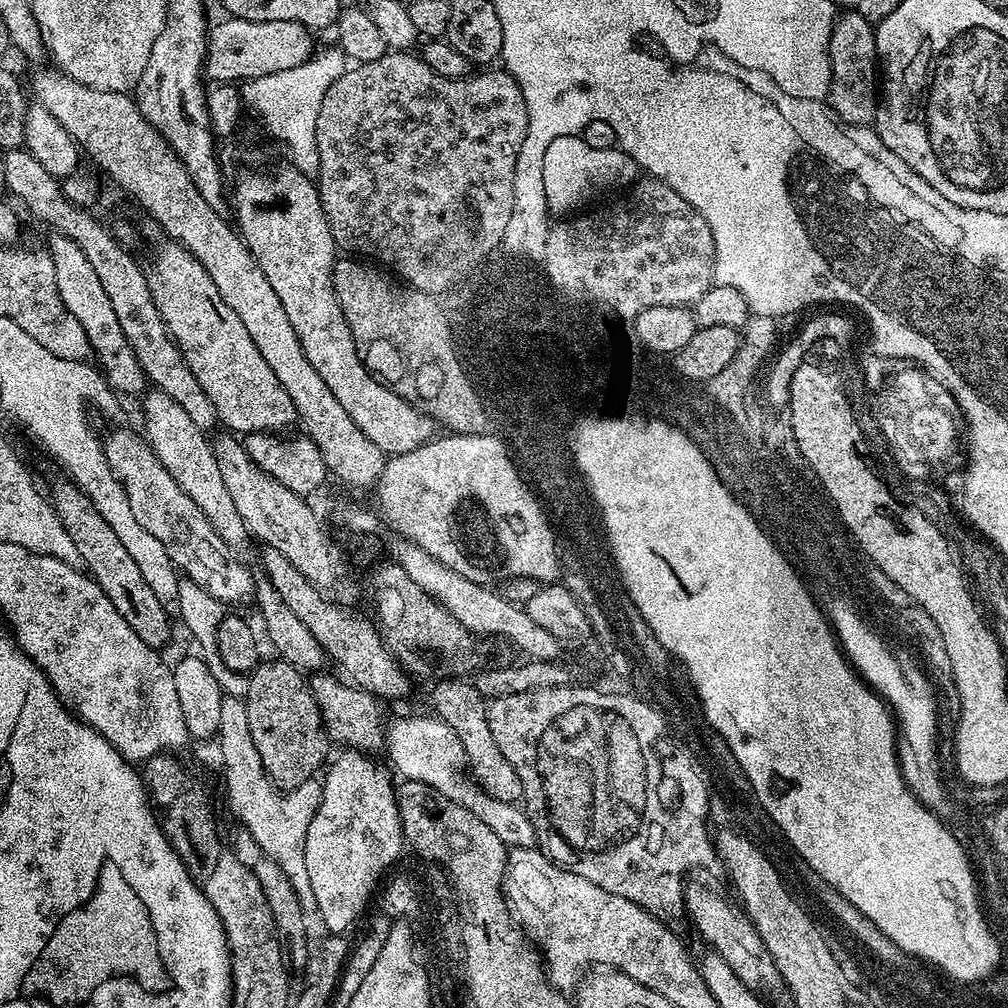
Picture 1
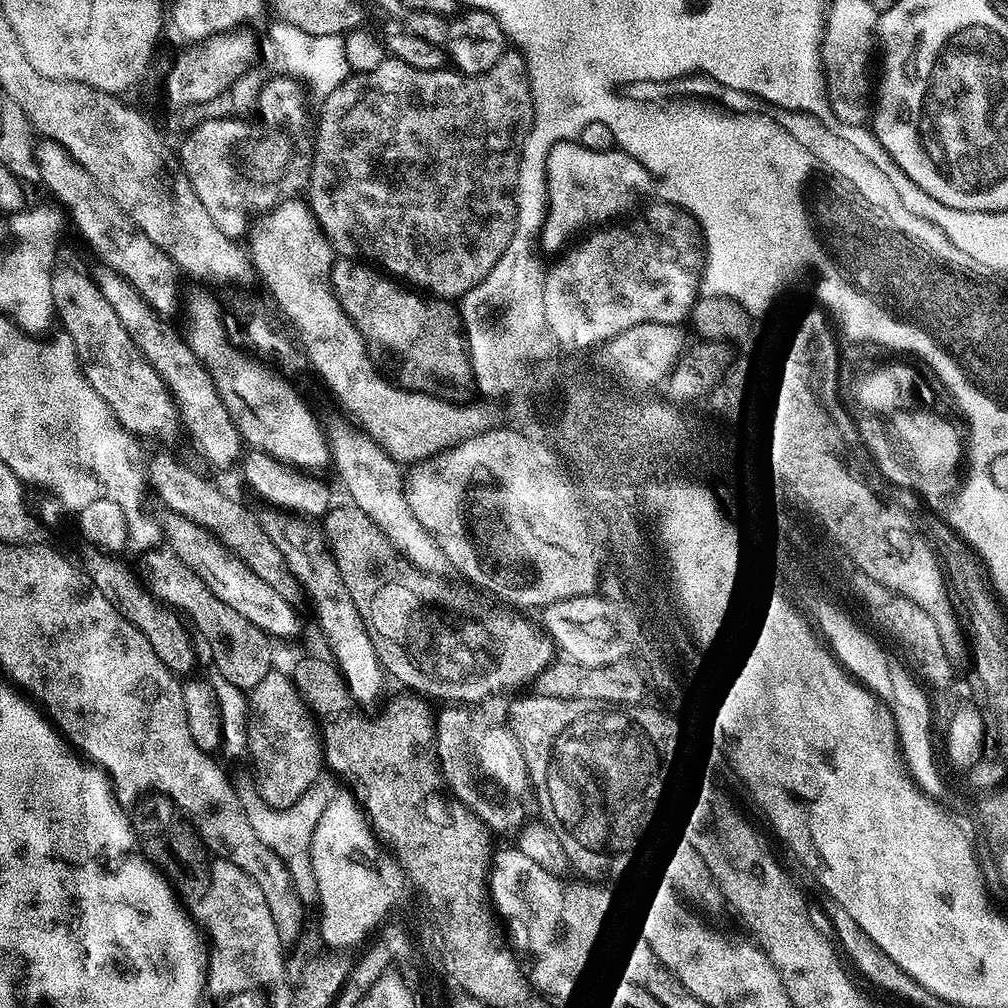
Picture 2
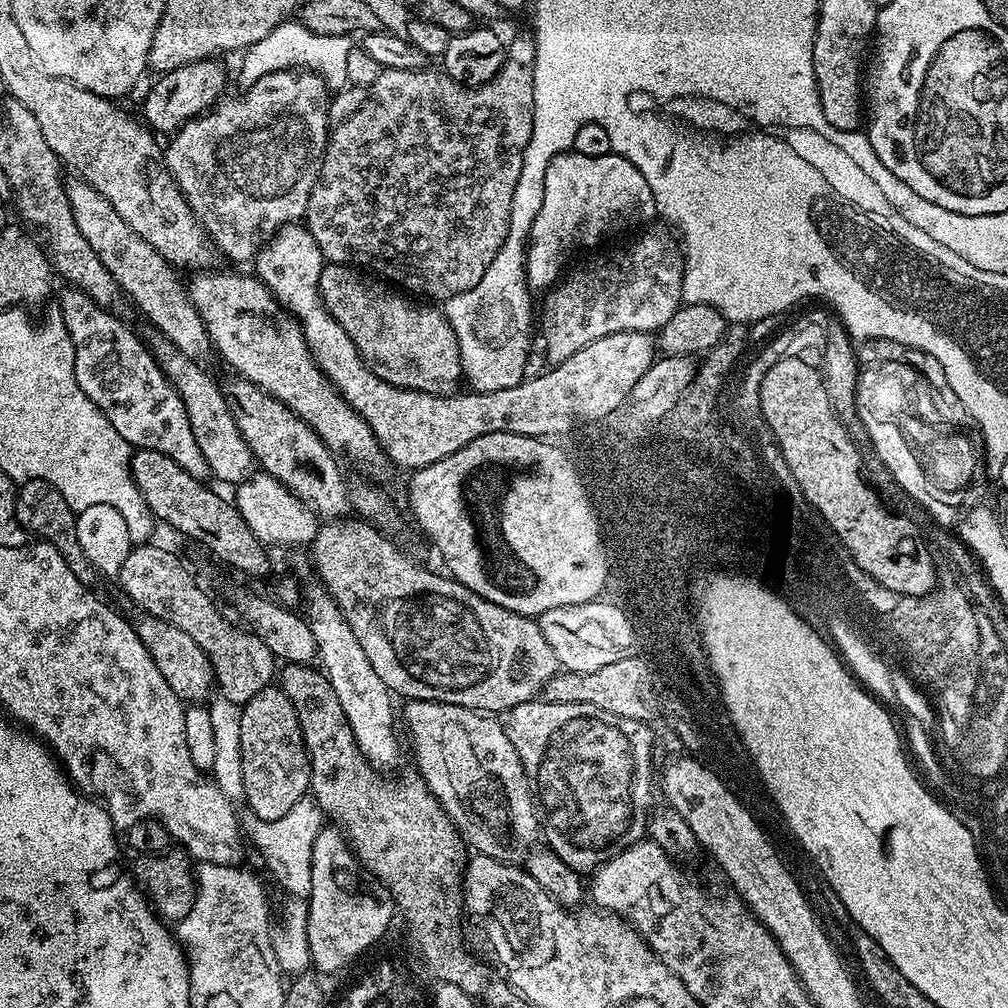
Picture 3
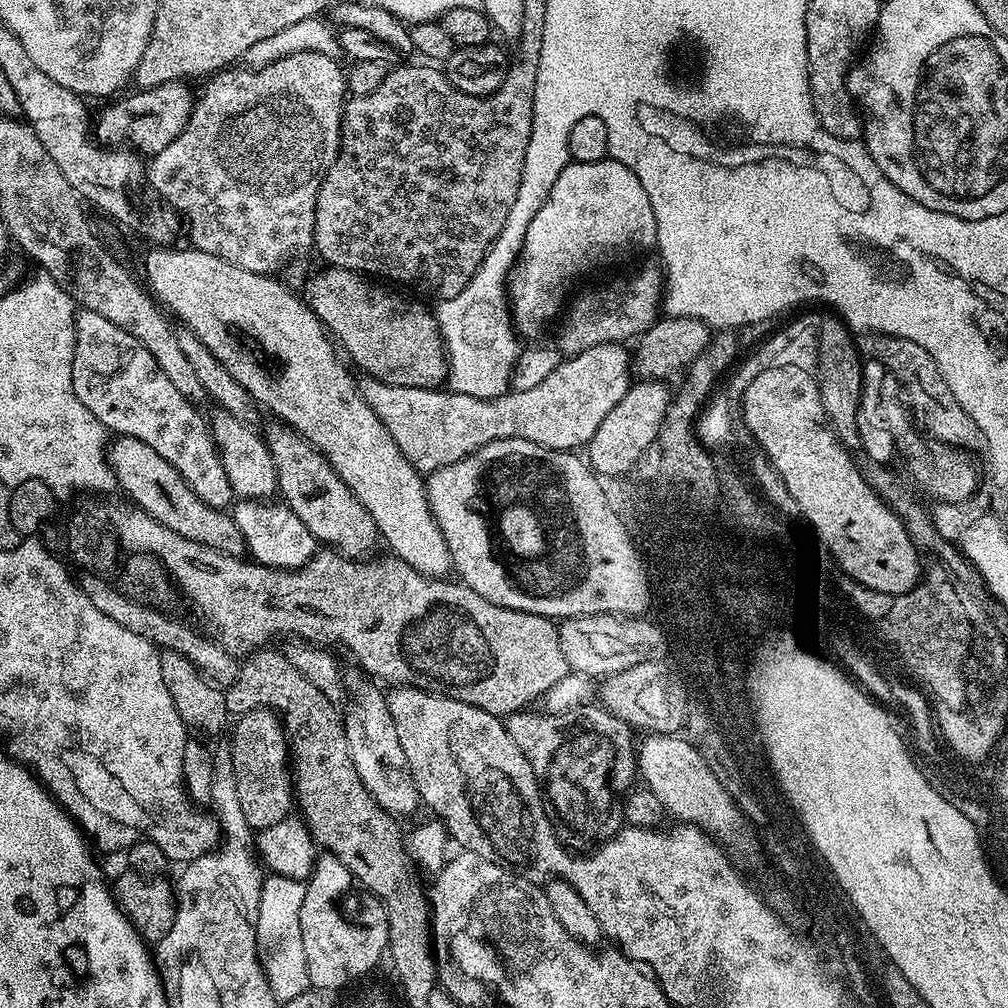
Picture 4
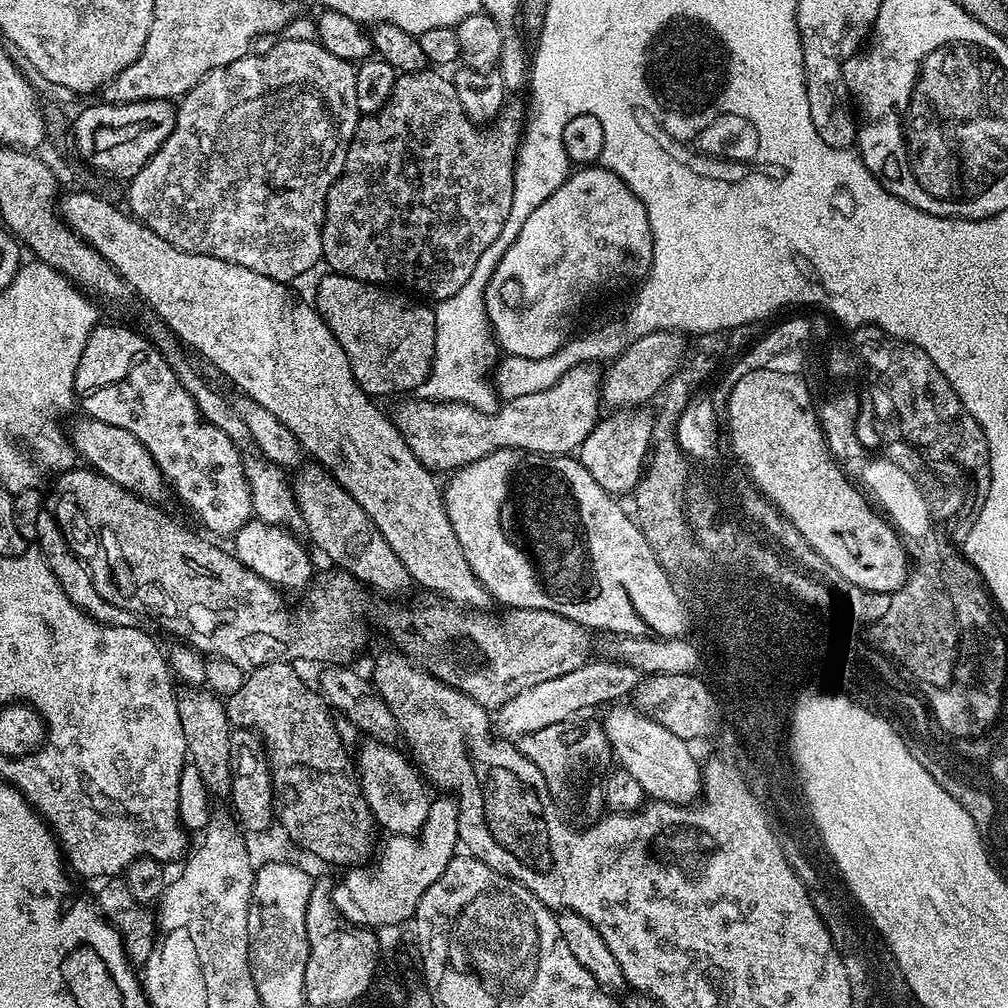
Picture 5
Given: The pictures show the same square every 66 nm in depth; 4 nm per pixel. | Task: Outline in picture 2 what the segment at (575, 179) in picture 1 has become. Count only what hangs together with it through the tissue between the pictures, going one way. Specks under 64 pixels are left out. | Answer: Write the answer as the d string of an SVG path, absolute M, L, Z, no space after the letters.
M563 140L548 151L545 160L548 214L544 217L538 244L548 252L559 253L577 235L575 232L579 228L604 226L623 217L623 212L634 207L636 199L643 192L648 192L651 188L653 191L654 188L652 175L646 170L646 166L619 150L586 150L586 146L576 140Z

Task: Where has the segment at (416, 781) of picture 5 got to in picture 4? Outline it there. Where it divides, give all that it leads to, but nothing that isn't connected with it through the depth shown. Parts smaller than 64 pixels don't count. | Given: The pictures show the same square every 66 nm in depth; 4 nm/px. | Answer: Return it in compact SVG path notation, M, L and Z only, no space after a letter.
M371 679L351 681L350 700L352 705L343 713L346 742L350 750L350 758L354 762L354 770L358 770L358 778L362 786L391 816L403 818L408 816L422 801L418 794L418 786L410 774L410 766L406 762L406 753L398 742L398 730L394 730L394 718L390 718L387 695L375 688Z

